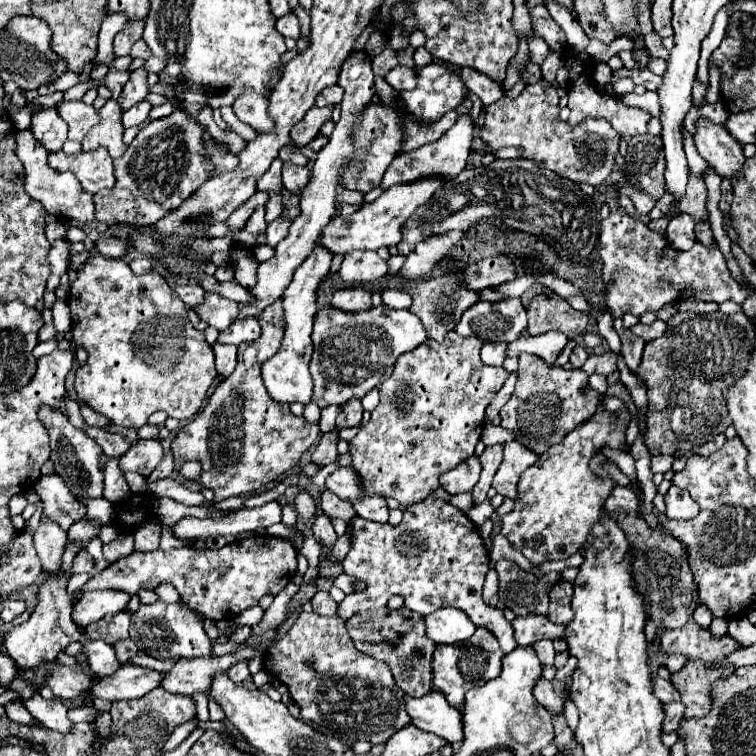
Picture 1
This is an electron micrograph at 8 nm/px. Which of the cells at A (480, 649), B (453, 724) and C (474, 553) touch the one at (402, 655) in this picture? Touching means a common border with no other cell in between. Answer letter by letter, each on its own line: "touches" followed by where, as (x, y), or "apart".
A: touches (431, 666)
B: touches (420, 696)
C: touches (365, 610)

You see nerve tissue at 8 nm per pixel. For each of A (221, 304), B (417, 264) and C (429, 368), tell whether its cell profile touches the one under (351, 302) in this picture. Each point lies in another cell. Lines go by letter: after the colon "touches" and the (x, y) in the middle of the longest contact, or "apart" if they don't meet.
A: apart
B: apart
C: apart

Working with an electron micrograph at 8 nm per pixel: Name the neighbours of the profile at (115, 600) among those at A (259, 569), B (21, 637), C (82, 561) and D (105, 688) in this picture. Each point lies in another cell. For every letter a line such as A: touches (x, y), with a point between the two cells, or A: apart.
A: touches (103, 588)
B: touches (71, 616)
C: apart
D: apart

